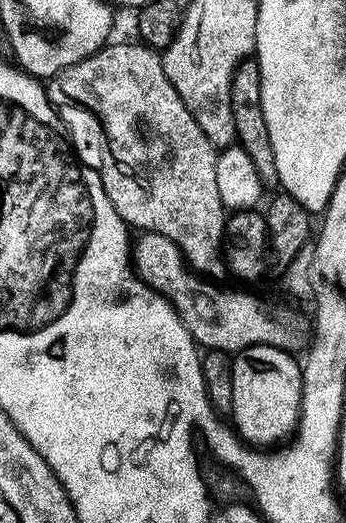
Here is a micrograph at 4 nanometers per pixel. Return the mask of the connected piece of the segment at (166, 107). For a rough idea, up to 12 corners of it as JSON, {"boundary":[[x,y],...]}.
{"boundary":[[101,46],[47,79],[118,216],[222,257],[217,147],[161,55]]}

